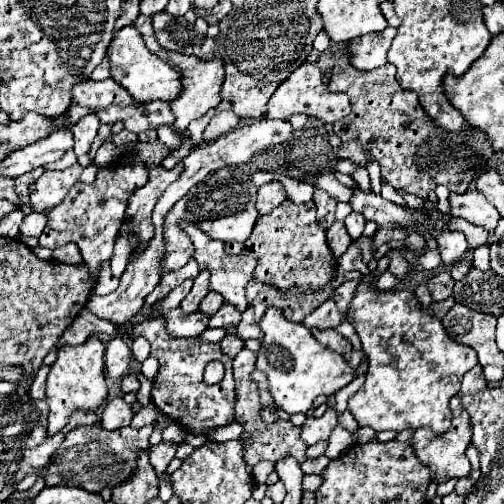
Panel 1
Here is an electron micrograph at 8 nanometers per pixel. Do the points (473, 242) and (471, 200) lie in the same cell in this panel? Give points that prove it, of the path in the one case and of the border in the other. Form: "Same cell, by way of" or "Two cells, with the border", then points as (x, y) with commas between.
Two cells, with the border (454, 217), (464, 218), (465, 220), (468, 220), (469, 222), (476, 224), (477, 226), (486, 228), (490, 233)

